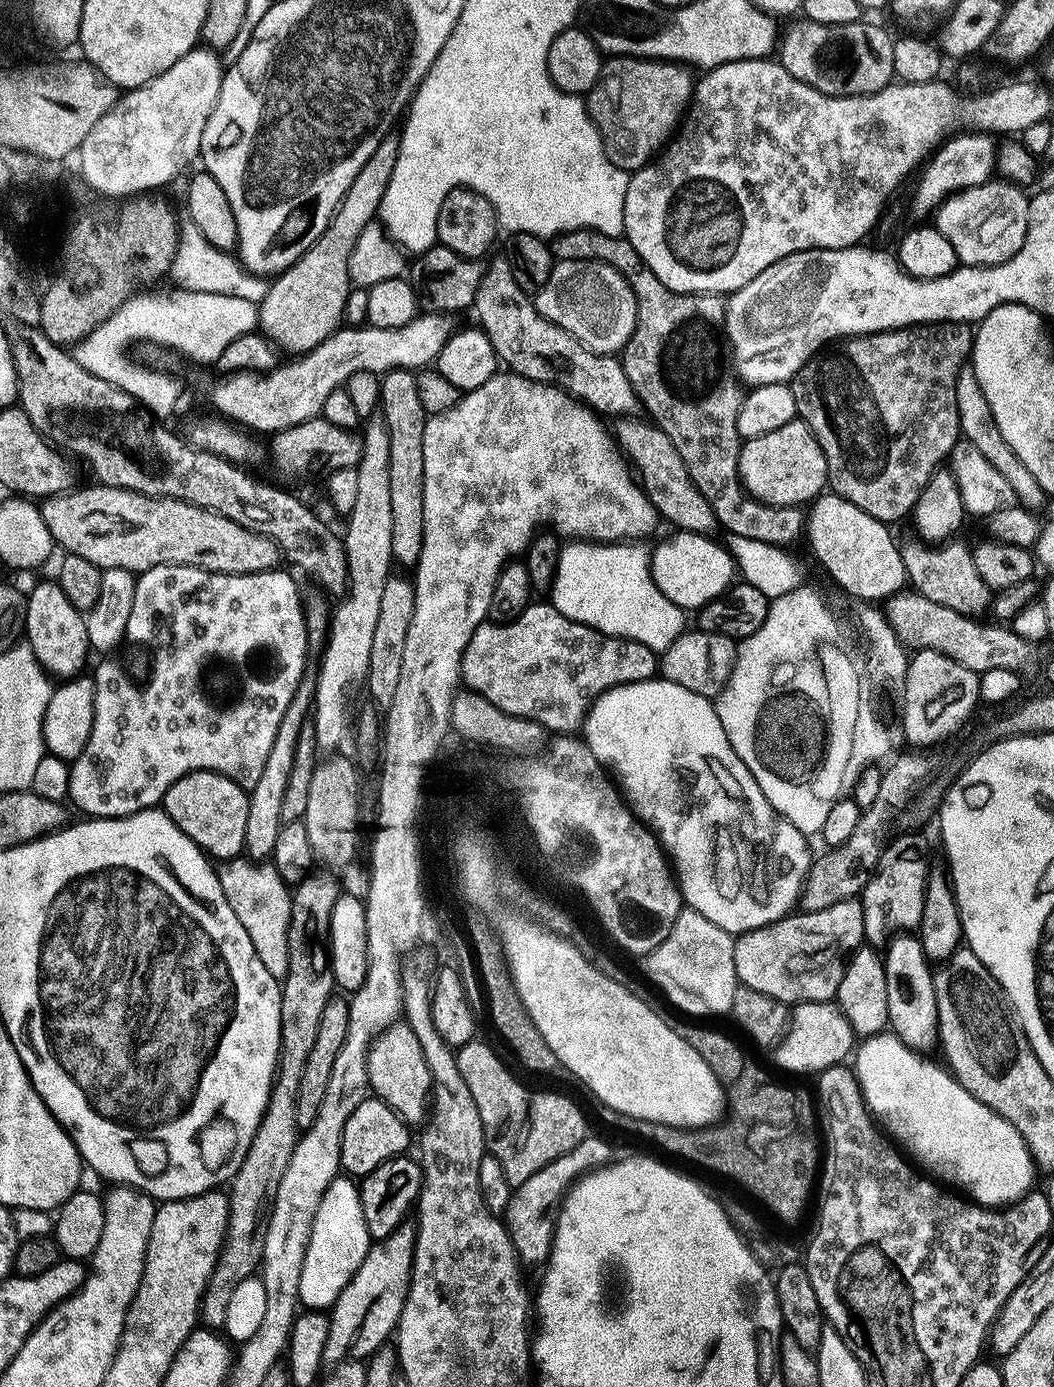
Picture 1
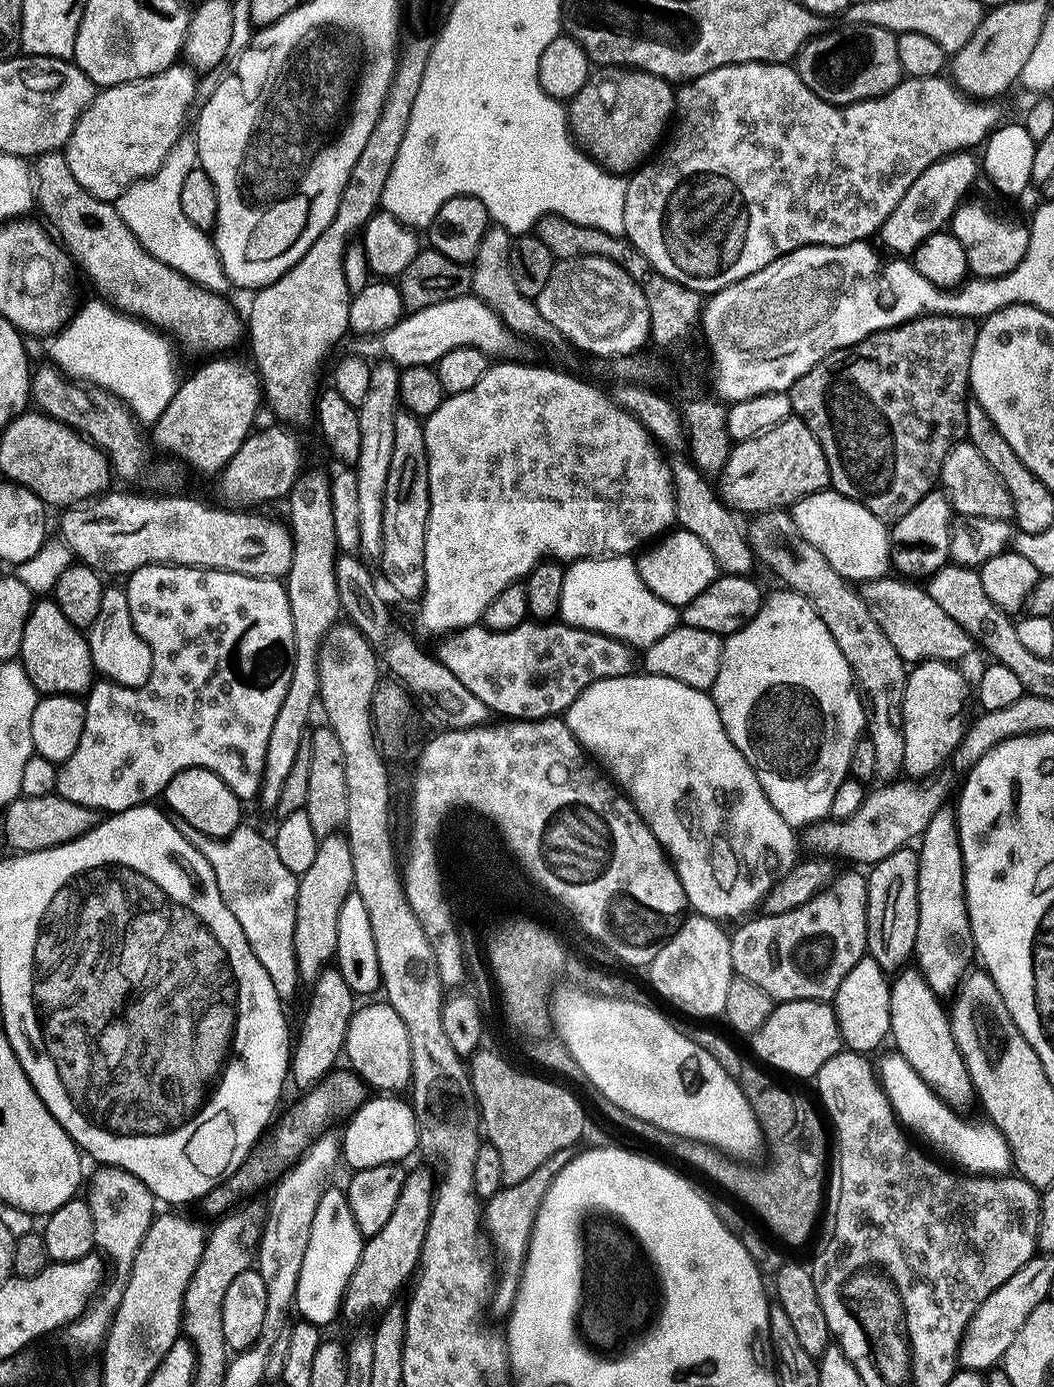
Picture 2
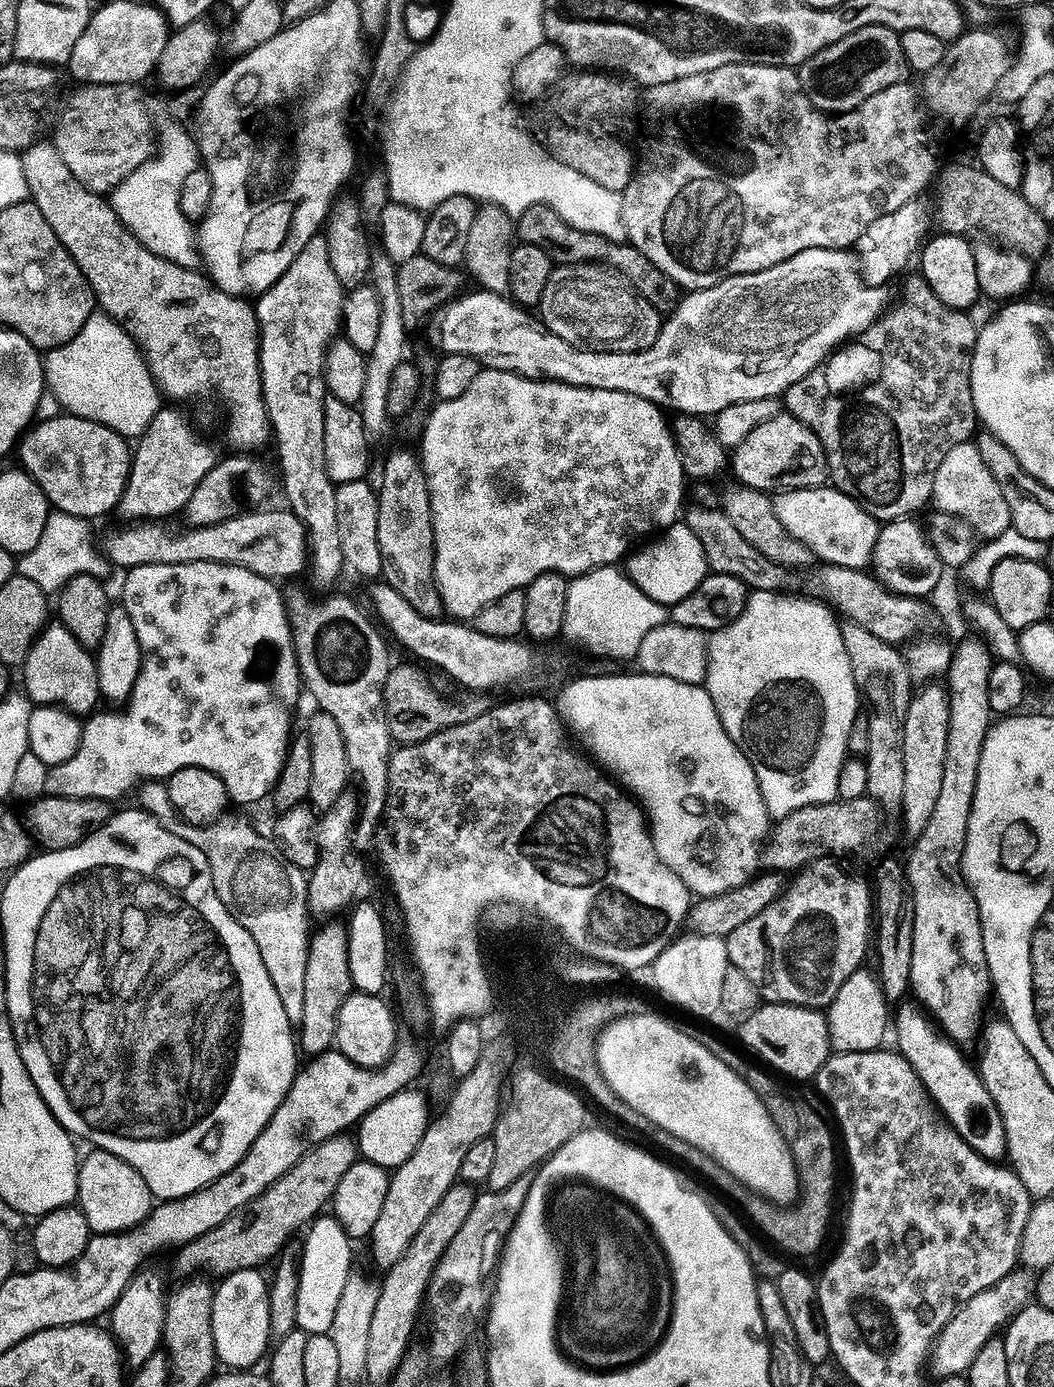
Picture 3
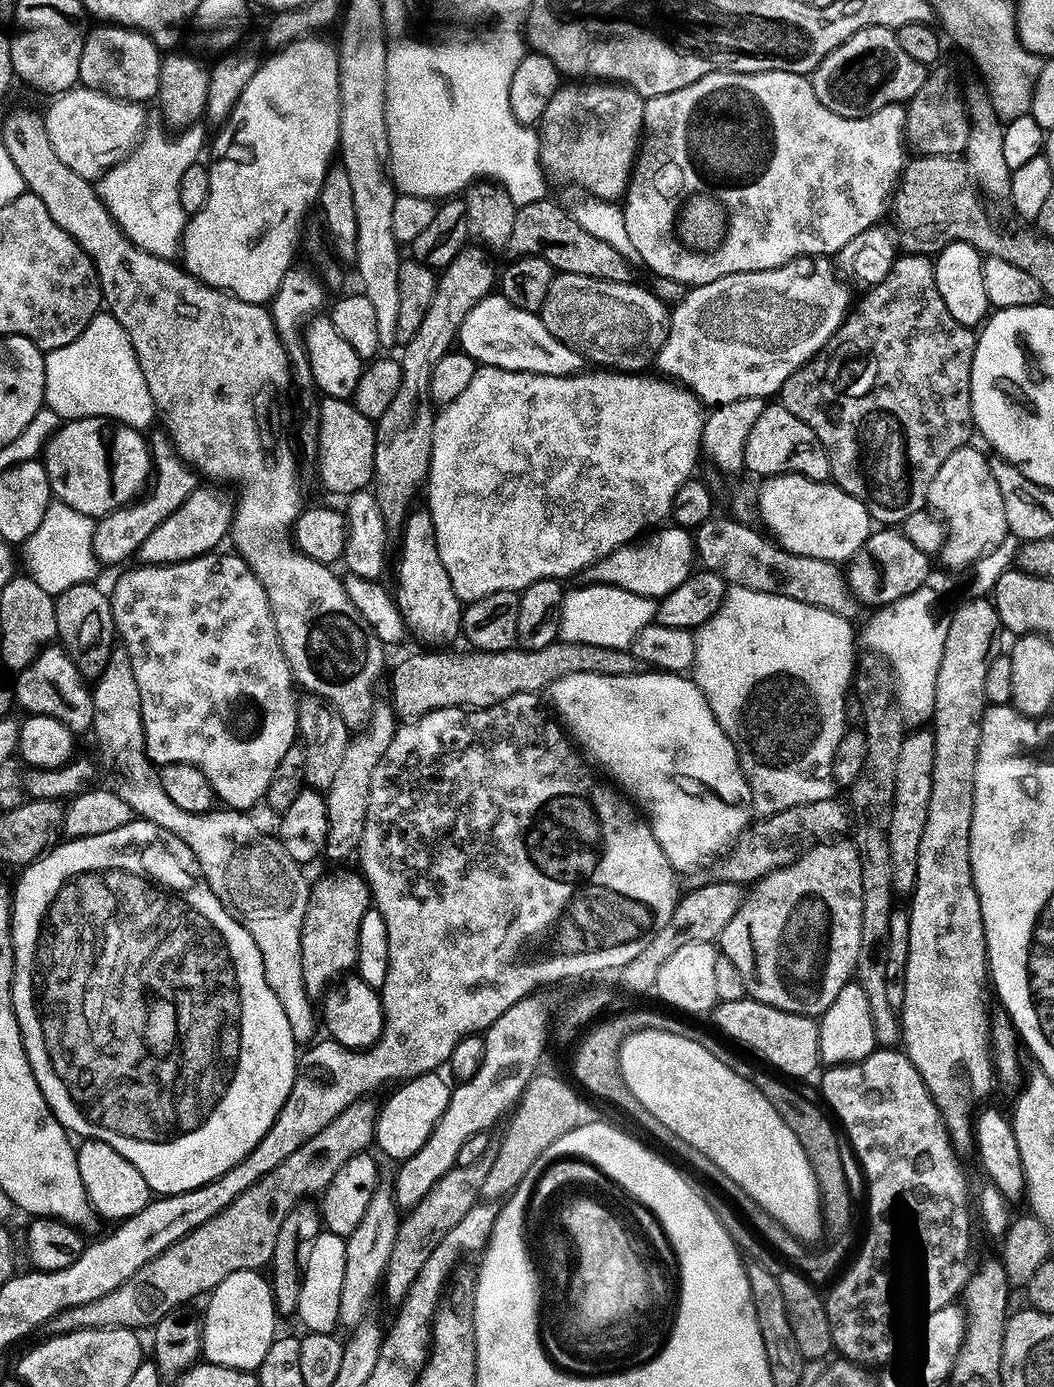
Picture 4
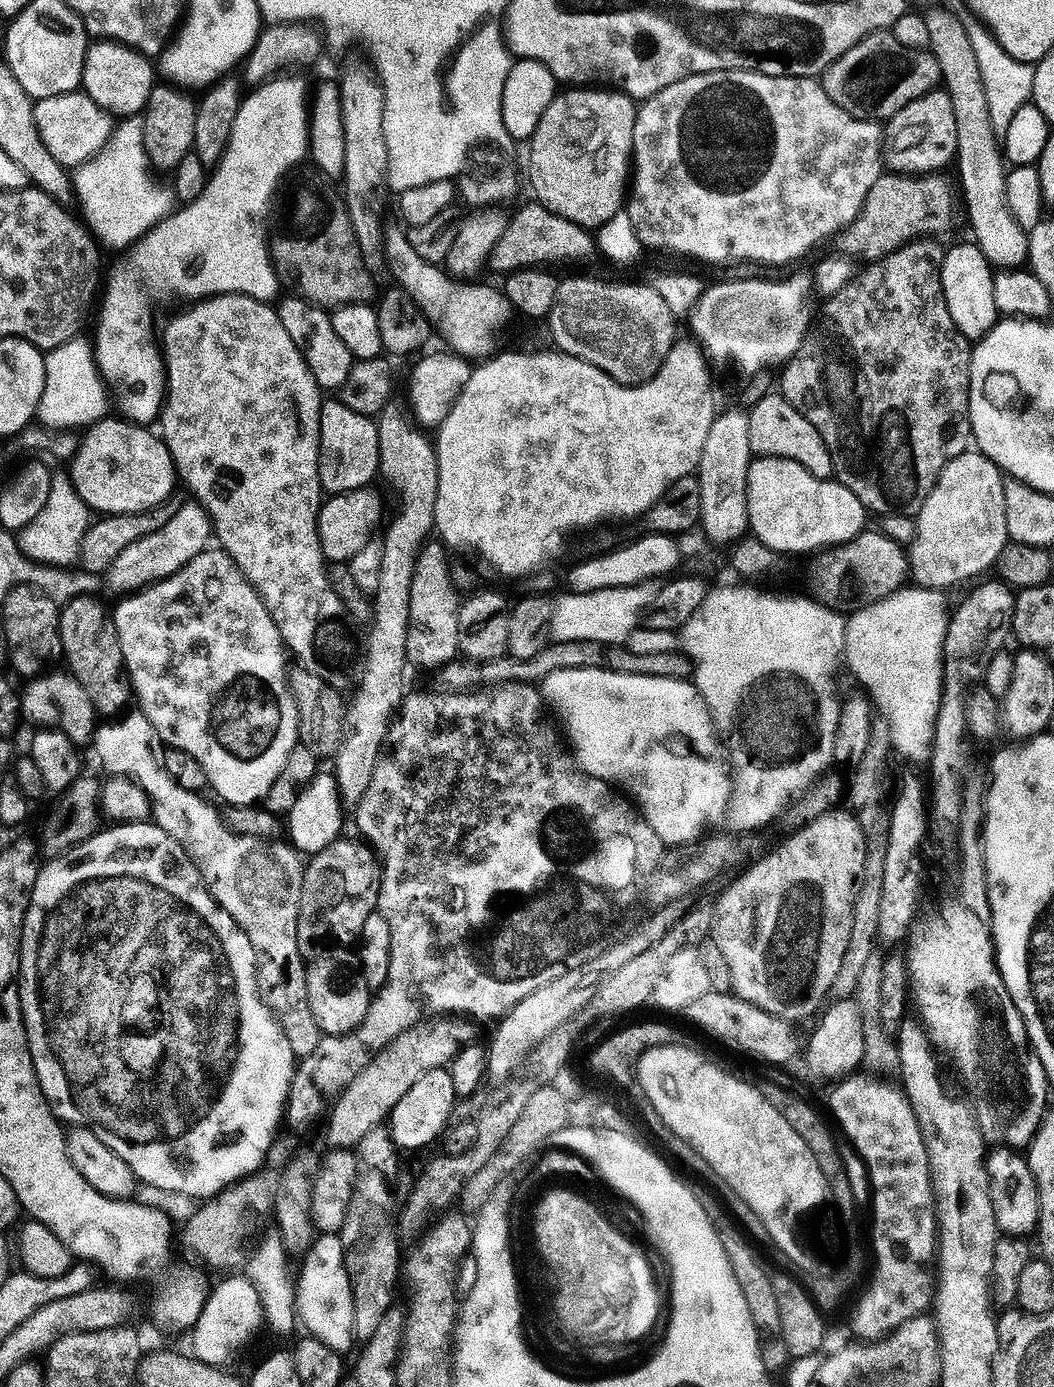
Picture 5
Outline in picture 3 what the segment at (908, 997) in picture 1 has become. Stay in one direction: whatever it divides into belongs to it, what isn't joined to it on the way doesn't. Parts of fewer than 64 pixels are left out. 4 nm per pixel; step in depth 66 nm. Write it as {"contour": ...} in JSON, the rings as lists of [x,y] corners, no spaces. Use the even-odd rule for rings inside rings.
{"contour":[[[912,1002],[902,1005],[897,1012],[895,1009],[894,1040],[895,1036],[895,1047],[918,1074],[931,1103],[944,1111],[943,1119],[982,1158],[993,1162],[1003,1161],[1008,1155],[1006,1126],[1002,1122],[1002,1116],[998,1114],[994,1098],[990,1098],[990,1092],[982,1082],[979,1071],[960,1053],[963,1051],[940,1031],[923,1008]]]}

